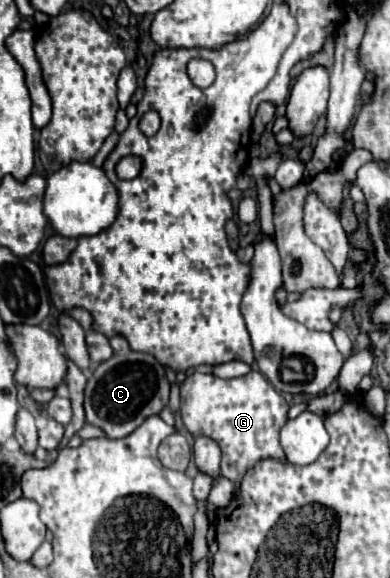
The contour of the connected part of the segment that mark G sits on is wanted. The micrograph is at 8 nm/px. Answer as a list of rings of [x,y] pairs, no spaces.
[[[258,371],[244,377],[220,379],[210,373],[192,373],[180,385],[180,415],[192,437],[210,437],[222,449],[222,477],[240,487],[240,479],[262,459],[286,463],[286,455],[278,443],[278,433],[288,421],[290,405]]]

